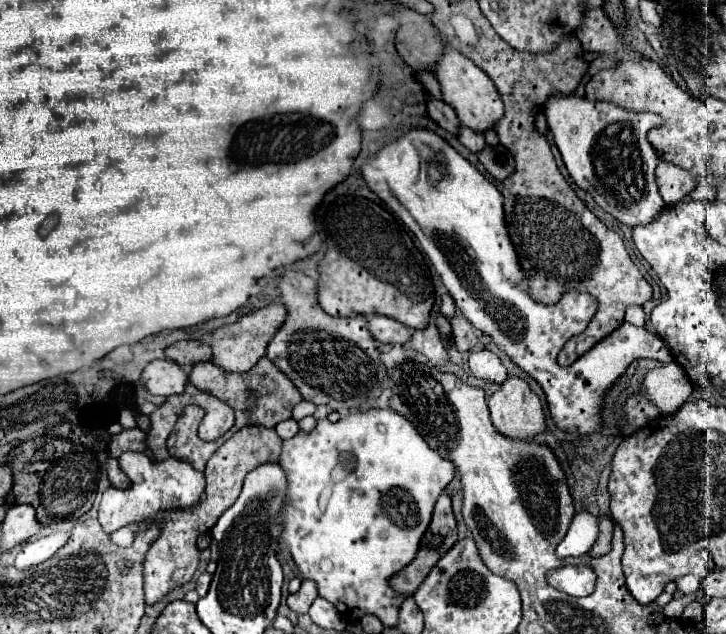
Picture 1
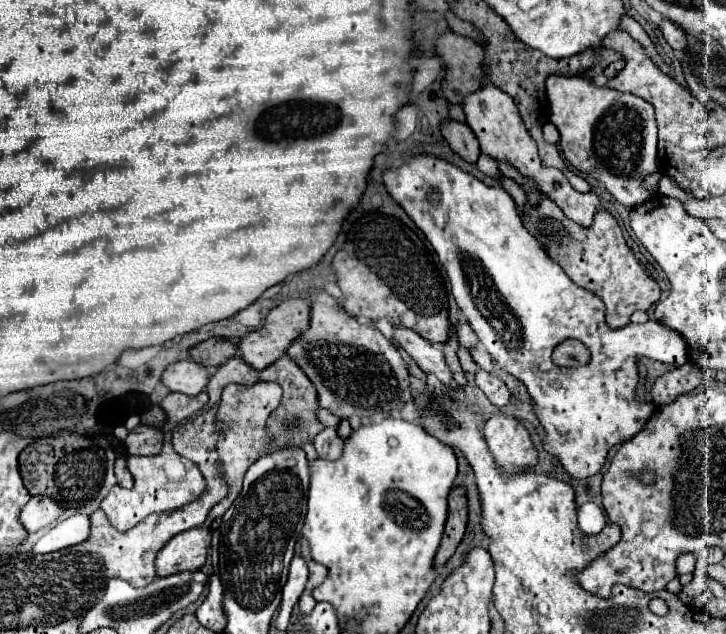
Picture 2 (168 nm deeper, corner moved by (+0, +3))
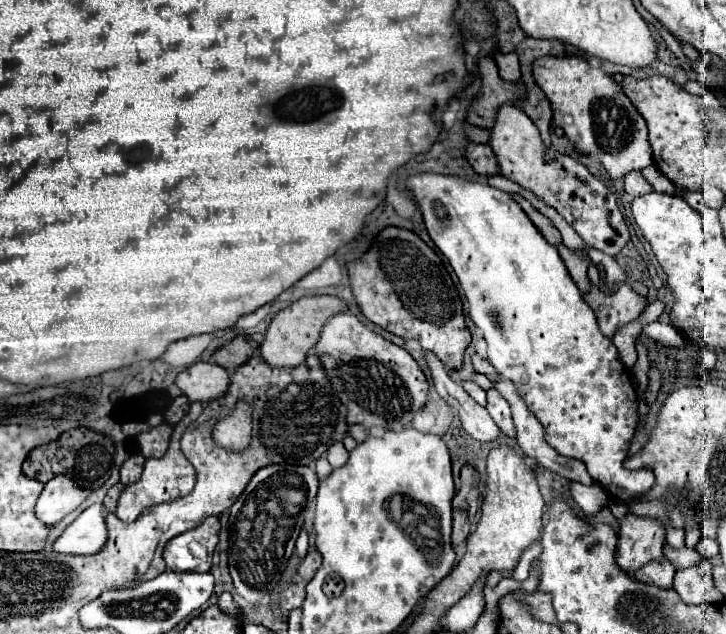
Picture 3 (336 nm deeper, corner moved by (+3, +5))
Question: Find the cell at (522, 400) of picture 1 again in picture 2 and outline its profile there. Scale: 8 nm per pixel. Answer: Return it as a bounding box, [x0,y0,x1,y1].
[484,414,538,472]

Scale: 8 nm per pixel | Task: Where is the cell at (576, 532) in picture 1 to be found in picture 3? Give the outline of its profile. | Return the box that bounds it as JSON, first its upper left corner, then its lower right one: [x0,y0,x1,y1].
[569,482,609,518]

